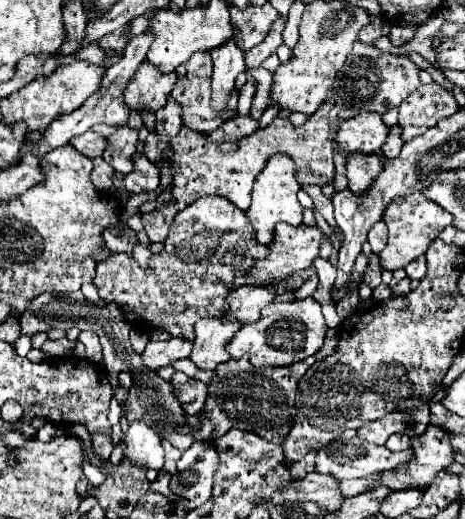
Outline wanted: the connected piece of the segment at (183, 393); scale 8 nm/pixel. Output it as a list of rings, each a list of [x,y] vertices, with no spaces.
[[[189,380],[183,386],[173,384],[173,388],[187,414],[197,414],[203,410],[203,406],[207,402],[207,384],[199,382],[199,380]]]

